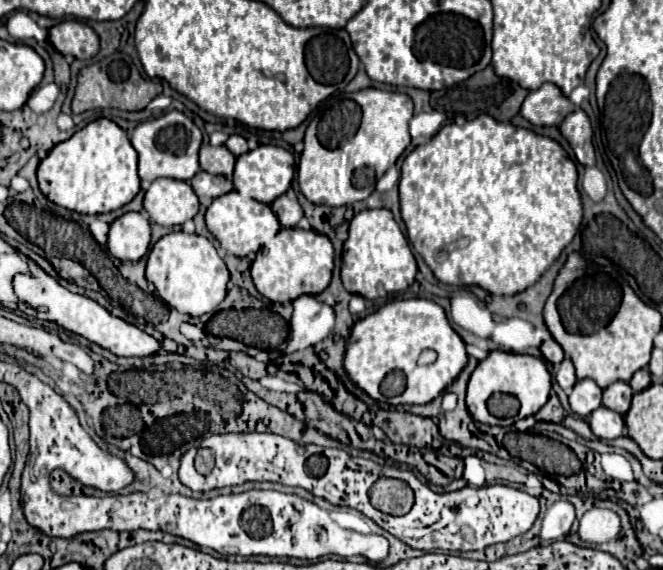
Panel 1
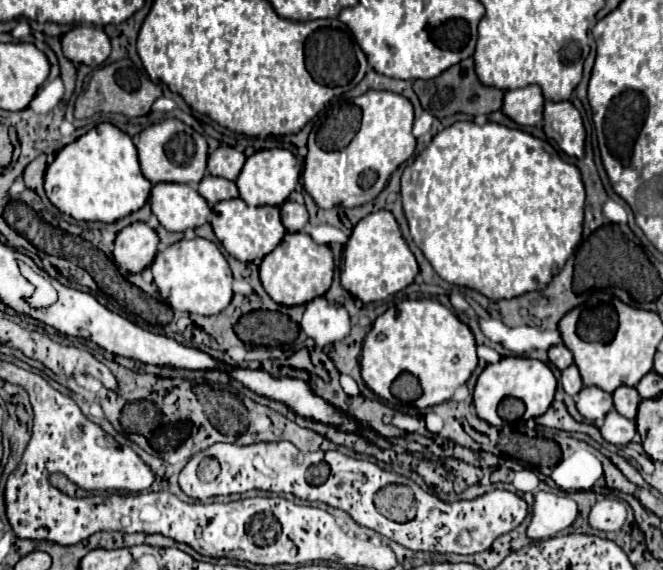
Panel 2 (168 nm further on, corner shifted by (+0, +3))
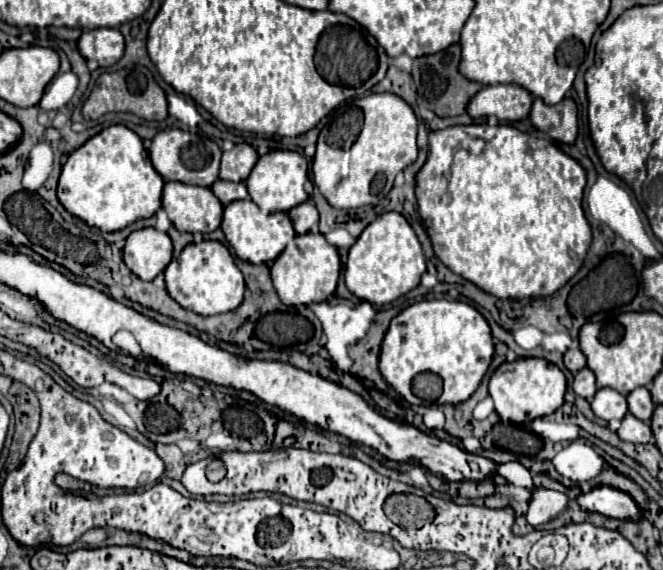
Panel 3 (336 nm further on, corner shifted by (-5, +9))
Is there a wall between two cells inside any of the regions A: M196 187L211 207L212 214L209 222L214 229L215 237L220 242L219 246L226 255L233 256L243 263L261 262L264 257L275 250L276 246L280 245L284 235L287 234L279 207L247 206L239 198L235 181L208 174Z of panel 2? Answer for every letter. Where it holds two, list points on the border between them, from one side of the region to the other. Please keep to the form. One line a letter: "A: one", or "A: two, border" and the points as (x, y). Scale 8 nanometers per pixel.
A: two, border (238, 198), (232, 197), (227, 200), (218, 201), (211, 207)

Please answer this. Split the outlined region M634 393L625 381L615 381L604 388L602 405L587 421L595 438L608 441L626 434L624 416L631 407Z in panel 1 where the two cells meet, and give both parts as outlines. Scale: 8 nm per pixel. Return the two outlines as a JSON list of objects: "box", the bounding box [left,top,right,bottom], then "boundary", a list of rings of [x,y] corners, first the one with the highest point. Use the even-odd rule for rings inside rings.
[{"box":[602,381,634,416],"boundary":[[[615,381],[604,388],[602,396],[602,405],[608,407],[611,411],[616,411],[620,415],[626,416],[631,407],[634,391],[625,381]]]},{"box":[587,405,626,440],"boundary":[[[601,405],[590,414],[587,421],[595,438],[613,440],[626,434],[624,416]]]}]

